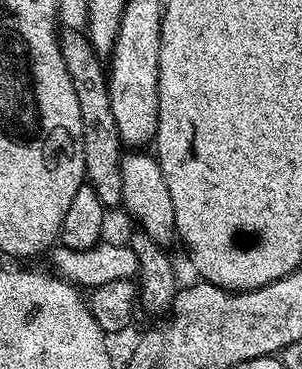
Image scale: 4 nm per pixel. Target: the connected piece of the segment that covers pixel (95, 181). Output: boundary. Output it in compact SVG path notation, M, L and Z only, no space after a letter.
M62 31L59 39L67 74L71 74L71 86L75 86L75 98L79 98L79 122L83 126L85 178L95 190L95 194L99 194L99 202L103 202L105 209L113 210L113 207L121 204L123 194L121 177L123 145L119 138L119 126L115 126L115 114L111 114L107 68L84 31Z

